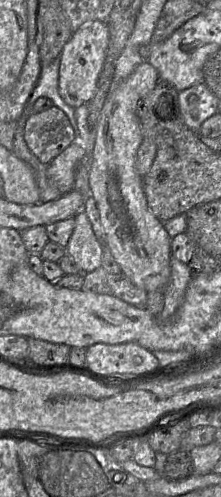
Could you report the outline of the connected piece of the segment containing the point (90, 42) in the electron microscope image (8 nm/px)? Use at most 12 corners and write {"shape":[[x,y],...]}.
{"shape":[[107,23],[83,25],[60,55],[59,93],[77,109],[95,96]]}

